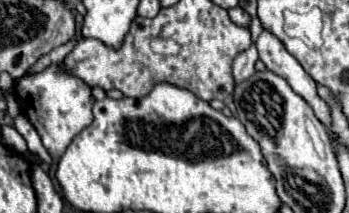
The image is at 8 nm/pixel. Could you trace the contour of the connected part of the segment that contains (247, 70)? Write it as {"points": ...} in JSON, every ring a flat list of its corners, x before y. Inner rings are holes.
{"points":[[252,42,252,46,244,52,240,52,234,60,234,82,236,84,248,80,254,74,254,62,256,60,258,60,258,51,256,44]]}

